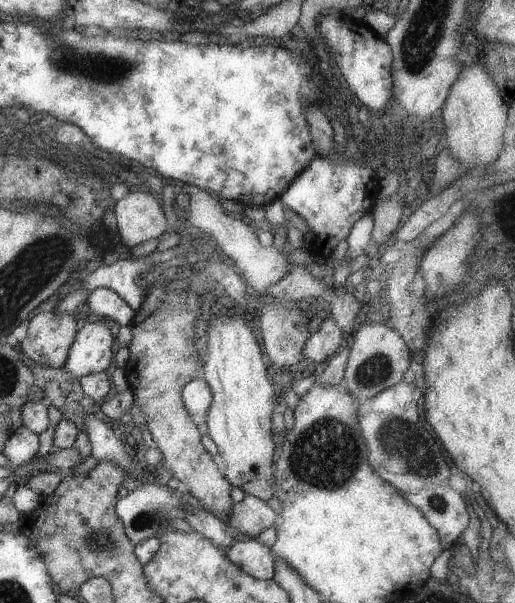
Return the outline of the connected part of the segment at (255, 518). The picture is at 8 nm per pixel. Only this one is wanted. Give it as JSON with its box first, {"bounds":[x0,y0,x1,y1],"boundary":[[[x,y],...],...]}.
{"bounds":[223,494,278,538],"boundary":[[[246,494],[240,501],[231,504],[231,512],[223,522],[236,533],[256,538],[265,528],[276,526],[278,516],[266,501]]]}

